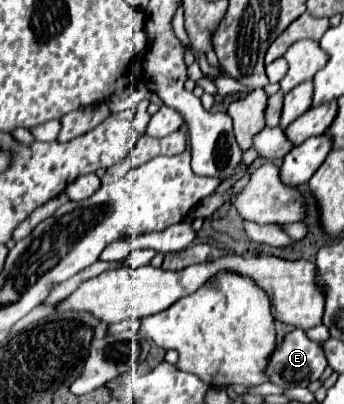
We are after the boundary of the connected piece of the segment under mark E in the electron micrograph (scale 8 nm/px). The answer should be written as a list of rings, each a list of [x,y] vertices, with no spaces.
[[[292,330],[284,336],[284,340],[274,348],[270,354],[268,366],[266,366],[266,376],[272,384],[282,386],[282,388],[294,388],[294,386],[308,386],[308,382],[318,380],[324,368],[328,366],[326,356],[320,348],[318,342],[312,342],[304,330]]]

